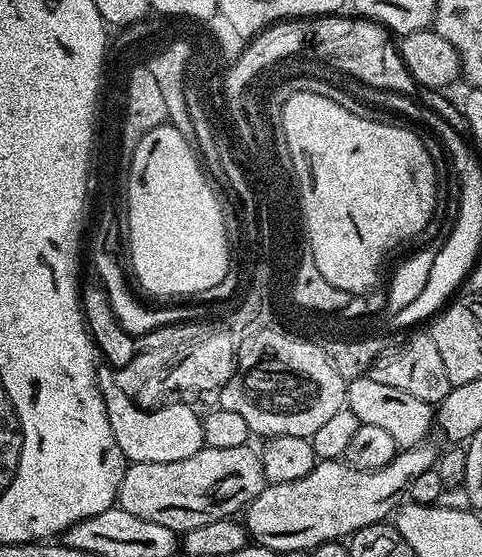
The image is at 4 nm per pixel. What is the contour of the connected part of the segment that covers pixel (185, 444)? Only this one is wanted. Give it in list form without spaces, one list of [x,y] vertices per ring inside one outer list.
[[[107,363],[97,364],[96,378],[106,403],[110,431],[114,431],[114,439],[118,439],[118,447],[122,447],[122,455],[129,462],[174,463],[205,448],[201,414],[196,414],[190,406],[164,403],[157,408],[140,408],[118,387],[113,366]]]

